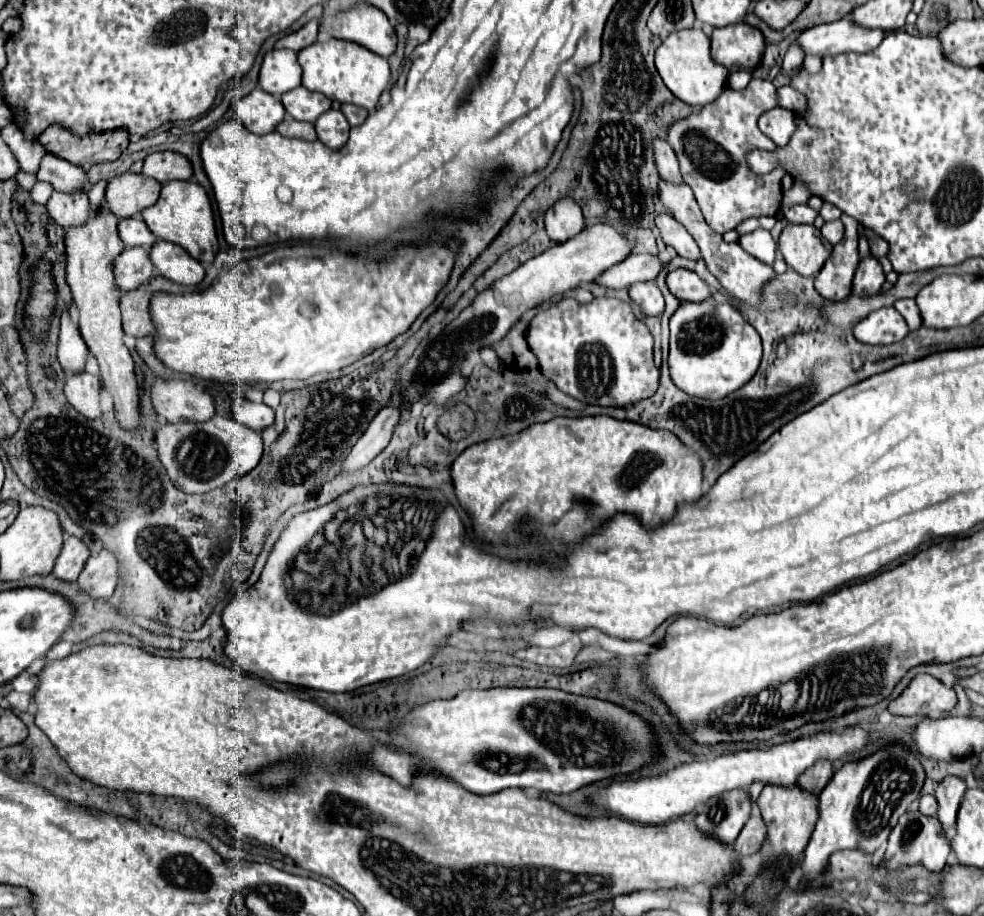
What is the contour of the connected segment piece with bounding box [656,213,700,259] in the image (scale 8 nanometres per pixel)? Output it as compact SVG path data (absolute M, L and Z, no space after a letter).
M668 213L656 215L656 227L660 229L662 241L666 245L672 245L678 255L682 255L686 259L700 259L700 251L698 251L696 241L688 235L684 225L678 223L672 215L668 215Z

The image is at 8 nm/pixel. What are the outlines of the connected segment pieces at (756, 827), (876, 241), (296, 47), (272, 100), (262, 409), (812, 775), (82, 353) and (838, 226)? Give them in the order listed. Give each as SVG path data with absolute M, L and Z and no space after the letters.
M756 813L756 815L752 815L752 817L748 819L748 823L744 825L744 829L740 831L740 835L738 835L734 847L736 847L740 853L750 855L750 853L756 853L756 851L762 847L764 839L766 839L766 825L764 825L762 817Z
M864 229L864 235L866 235L866 239L868 239L872 257L878 259L878 257L884 257L884 255L888 253L888 243L886 243L882 237L874 235L874 231L870 231L870 229Z
M310 21L300 31L290 33L290 35L278 39L276 47L278 49L286 47L286 49L292 49L292 51L298 53L300 49L304 49L304 47L308 47L308 45L312 45L316 41L316 33L318 33L318 21Z
M258 87L250 93L250 99L258 99L258 113L254 115L256 117L256 135L272 133L276 125L282 123L282 119L286 117L286 109L282 101Z
M244 397L232 401L232 417L242 423L242 427L262 431L274 423L274 409L264 403L252 403Z
M822 761L822 763L814 763L814 767L810 767L810 771L804 771L798 779L798 785L802 789L808 789L810 793L818 795L826 783L830 781L834 769L832 769L832 763L830 761Z
M68 309L62 311L60 317L60 341L58 341L58 361L66 373L84 371L88 347L78 331L76 319L70 315Z
M830 221L830 223L824 223L822 227L822 237L830 243L830 245L836 245L844 235L844 225L842 221Z

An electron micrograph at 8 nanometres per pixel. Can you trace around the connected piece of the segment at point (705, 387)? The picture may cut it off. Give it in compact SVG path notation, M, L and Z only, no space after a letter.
M706 299L700 303L682 303L670 319L670 357L668 357L670 377L674 385L686 391L688 395L702 399L726 397L754 377L760 359L762 359L762 343L758 331L730 303L718 303L714 299Z

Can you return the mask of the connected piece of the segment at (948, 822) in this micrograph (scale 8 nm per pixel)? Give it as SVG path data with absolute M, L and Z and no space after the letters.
M954 775L944 777L934 791L934 797L938 799L938 819L944 827L944 831L948 833L948 837L952 837L954 833L954 823L956 823L956 811L960 807L960 801L964 797L966 791L966 781Z

